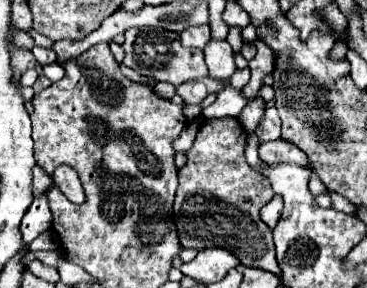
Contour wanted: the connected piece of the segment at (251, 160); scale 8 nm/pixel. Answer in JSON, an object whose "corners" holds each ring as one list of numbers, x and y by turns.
{"corners":[[255,132,247,133,247,147,245,151,247,163,253,168,262,169,267,167,267,164,259,158,258,154,259,145,260,142,258,140,256,133]]}

